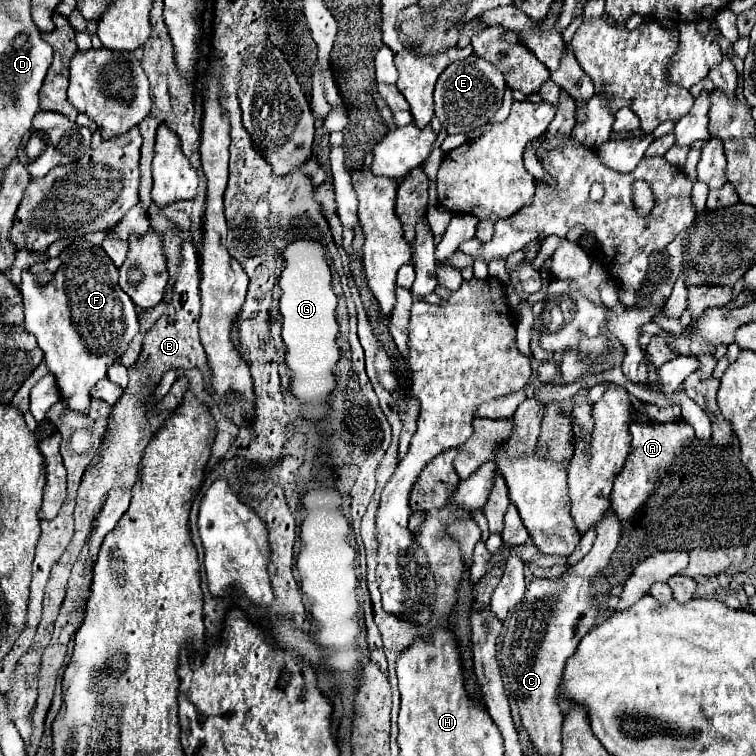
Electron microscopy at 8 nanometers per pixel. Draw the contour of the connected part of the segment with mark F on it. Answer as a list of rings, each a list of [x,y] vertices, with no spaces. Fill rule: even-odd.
[[[79,240],[73,246],[67,246],[61,254],[61,266],[53,274],[53,280],[49,284],[39,284],[39,278],[23,270],[23,280],[21,280],[21,294],[25,302],[25,328],[35,334],[39,348],[45,354],[45,362],[49,366],[49,372],[57,378],[63,402],[67,408],[75,412],[87,412],[89,408],[89,390],[107,376],[109,364],[119,360],[123,352],[129,348],[129,342],[133,336],[139,332],[139,322],[137,322],[137,312],[133,300],[119,288],[117,278],[119,270],[115,264],[111,264],[111,258],[103,252],[103,248]]]

